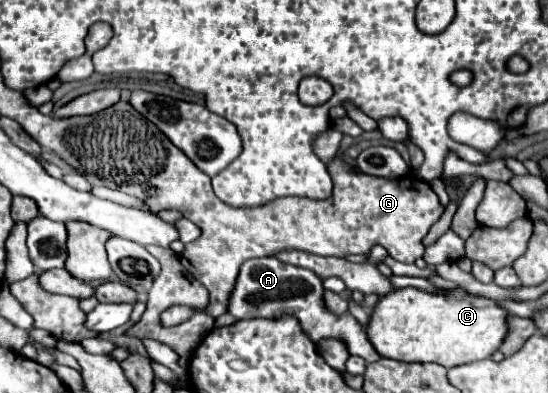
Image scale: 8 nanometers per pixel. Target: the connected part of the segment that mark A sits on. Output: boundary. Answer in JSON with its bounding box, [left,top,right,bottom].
[228,257,380,363]

